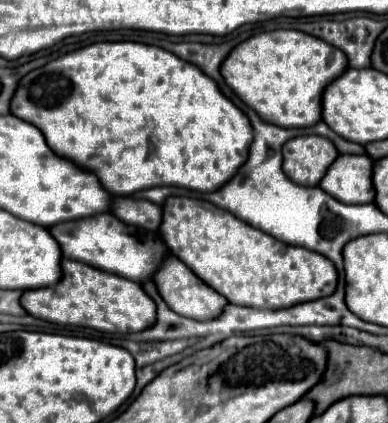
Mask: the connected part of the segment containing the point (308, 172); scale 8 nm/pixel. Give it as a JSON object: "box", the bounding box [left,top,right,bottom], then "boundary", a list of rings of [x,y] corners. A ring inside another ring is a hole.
{"box":[282,137,338,185],"boundary":[[[294,137],[282,147],[282,169],[298,185],[318,185],[326,169],[338,157],[336,147],[326,137]]]}

